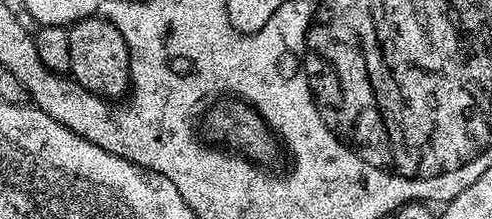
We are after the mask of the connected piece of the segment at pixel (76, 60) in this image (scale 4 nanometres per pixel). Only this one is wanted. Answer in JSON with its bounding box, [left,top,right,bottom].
[68,17,130,100]

